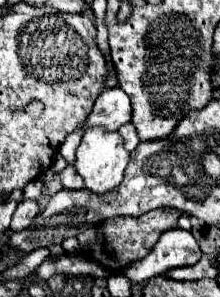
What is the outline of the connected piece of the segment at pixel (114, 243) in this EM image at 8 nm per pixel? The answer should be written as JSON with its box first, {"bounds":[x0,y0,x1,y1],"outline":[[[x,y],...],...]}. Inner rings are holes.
{"bounds":[81,210,181,274],"outline":[[[151,210],[139,218],[111,218],[111,220],[101,220],[99,224],[95,224],[95,232],[97,238],[95,242],[83,244],[81,246],[81,254],[87,256],[89,260],[101,264],[103,268],[107,268],[111,274],[119,274],[123,272],[129,264],[143,260],[143,256],[147,256],[151,252],[151,248],[157,244],[159,236],[165,230],[177,228],[177,220],[179,220],[181,212],[179,210]]]}

